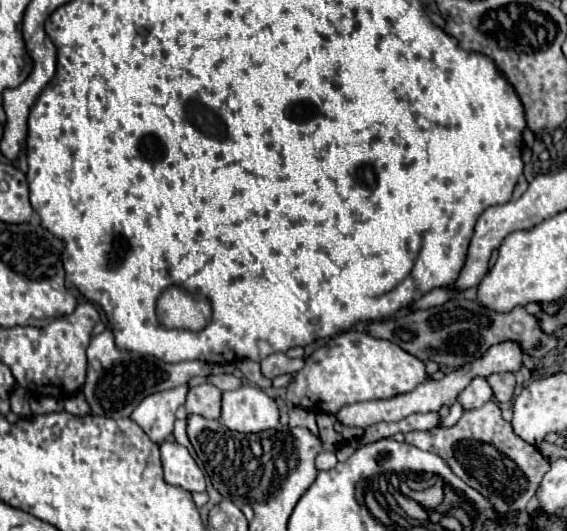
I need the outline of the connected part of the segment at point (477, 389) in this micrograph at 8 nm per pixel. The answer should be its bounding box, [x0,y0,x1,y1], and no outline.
[457,379,493,409]

